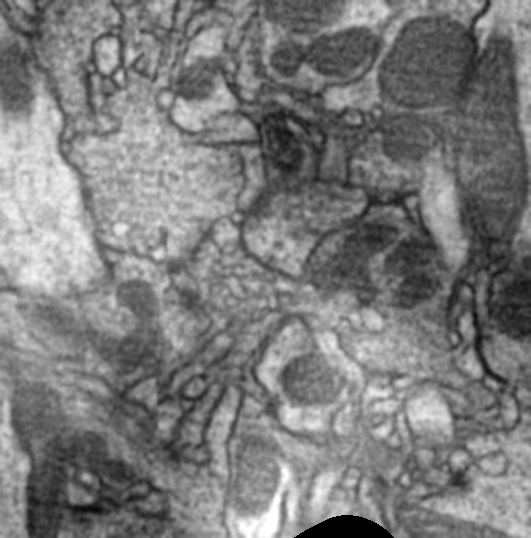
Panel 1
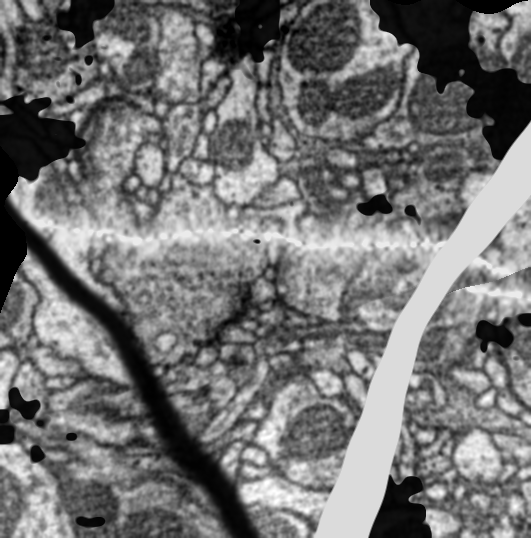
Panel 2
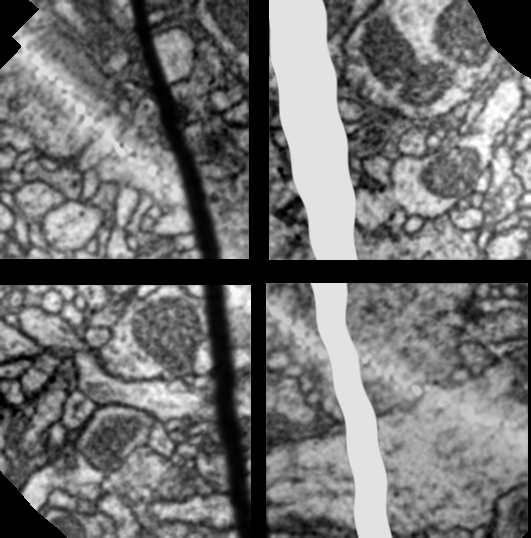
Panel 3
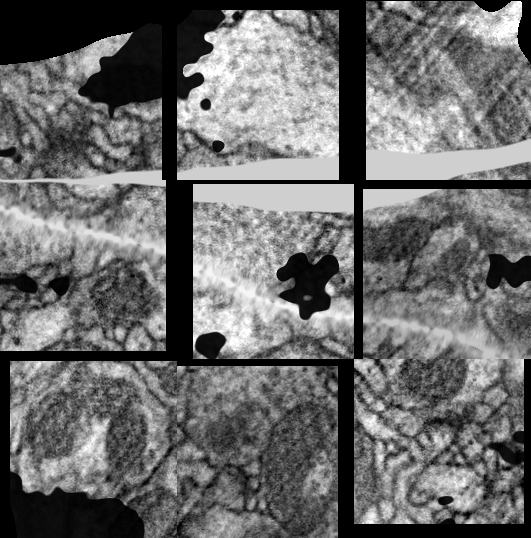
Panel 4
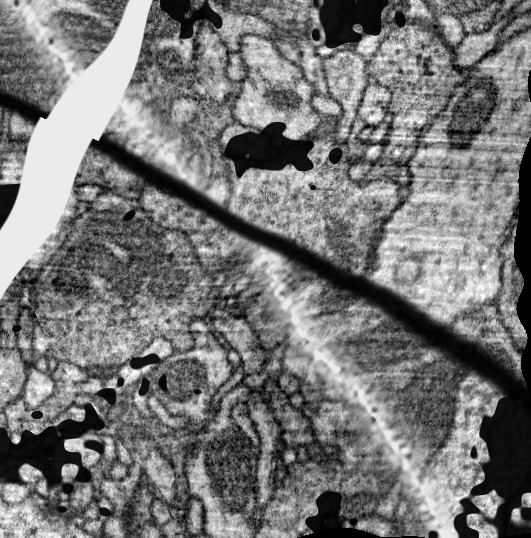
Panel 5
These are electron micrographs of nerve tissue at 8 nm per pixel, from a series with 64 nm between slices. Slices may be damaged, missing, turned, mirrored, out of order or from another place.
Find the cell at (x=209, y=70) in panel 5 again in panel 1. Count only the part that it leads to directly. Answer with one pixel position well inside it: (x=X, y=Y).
(x=247, y=82)

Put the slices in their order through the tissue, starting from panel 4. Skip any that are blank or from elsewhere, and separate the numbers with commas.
4, 3, 2, 1, 5

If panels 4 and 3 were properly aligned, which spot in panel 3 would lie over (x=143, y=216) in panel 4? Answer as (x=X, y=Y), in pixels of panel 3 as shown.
(x=453, y=253)

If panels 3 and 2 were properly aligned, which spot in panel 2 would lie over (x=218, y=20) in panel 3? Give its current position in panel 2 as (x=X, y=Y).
(x=463, y=128)

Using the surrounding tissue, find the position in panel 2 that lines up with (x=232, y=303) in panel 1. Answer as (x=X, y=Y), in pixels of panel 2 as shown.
(x=236, y=378)

